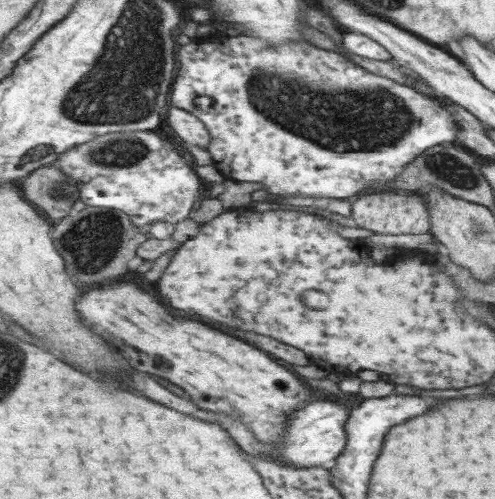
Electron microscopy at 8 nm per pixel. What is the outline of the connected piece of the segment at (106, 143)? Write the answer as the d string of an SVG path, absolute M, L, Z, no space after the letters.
M114 132L97 136L56 159L56 165L71 181L77 182L81 200L88 207L101 206L122 209L138 228L158 221L182 222L202 198L205 182L184 158L166 146L154 132Z

